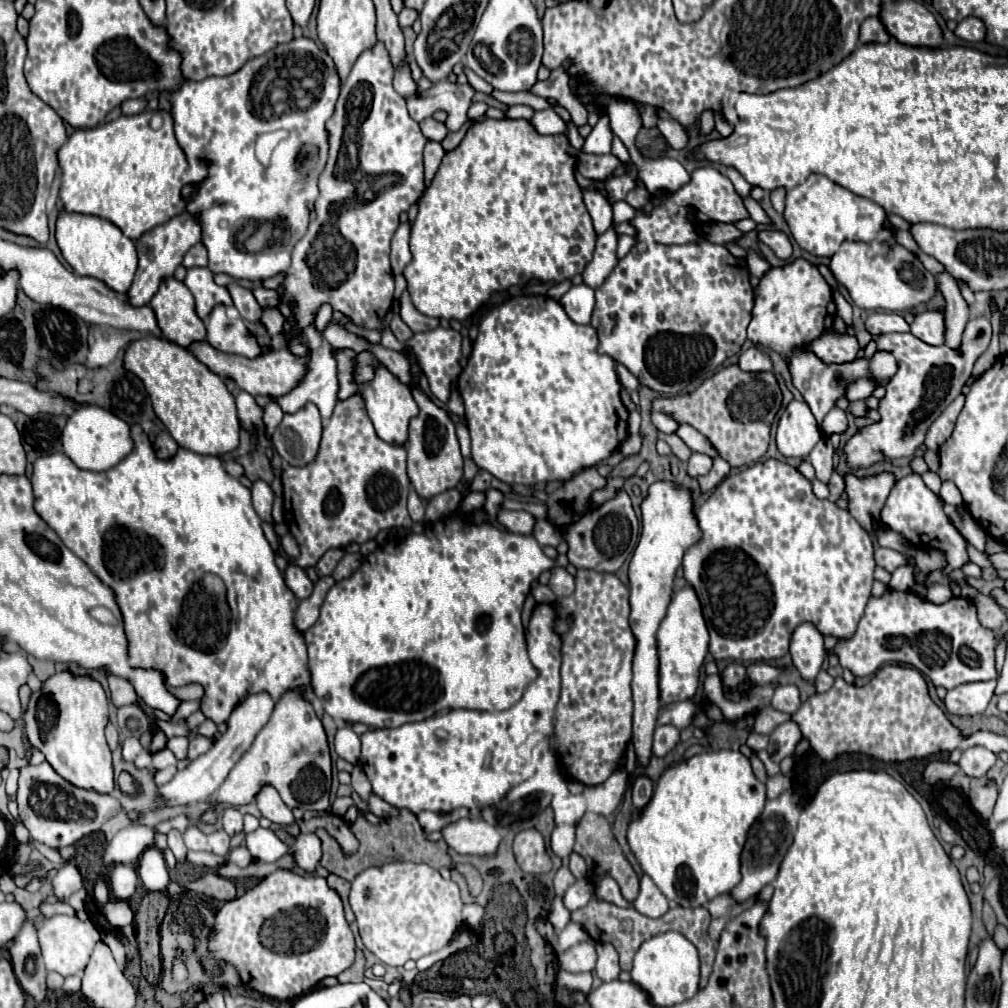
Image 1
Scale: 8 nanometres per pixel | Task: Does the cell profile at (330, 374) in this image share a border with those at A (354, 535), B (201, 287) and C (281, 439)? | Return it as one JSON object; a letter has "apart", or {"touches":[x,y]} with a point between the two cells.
{"A":{"touches":[332,412]},"B":"apart","C":{"touches":[304,405]}}

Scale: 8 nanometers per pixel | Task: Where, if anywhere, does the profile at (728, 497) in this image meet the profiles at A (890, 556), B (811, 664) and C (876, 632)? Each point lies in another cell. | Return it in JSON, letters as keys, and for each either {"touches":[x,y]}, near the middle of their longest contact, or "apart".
{"A":{"touches":[873,556]},"B":{"touches":[801,623]},"C":{"touches":[858,621]}}

